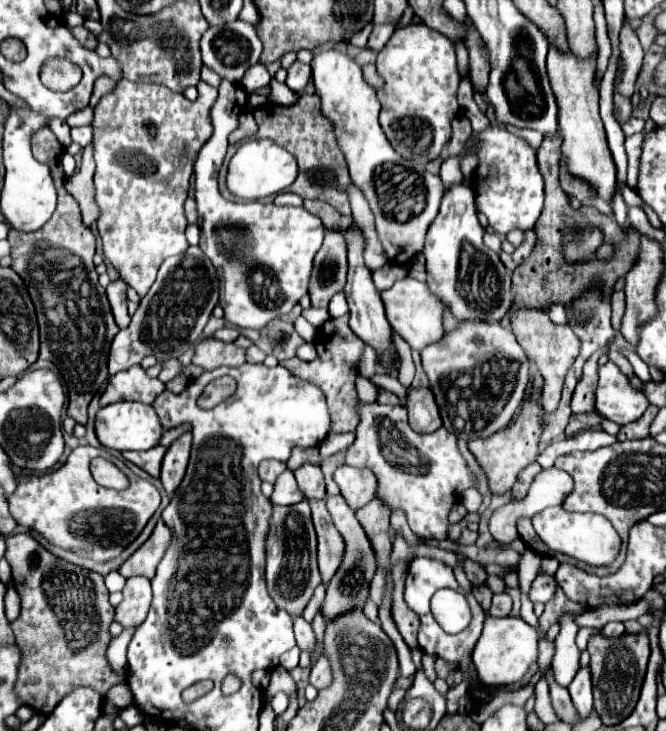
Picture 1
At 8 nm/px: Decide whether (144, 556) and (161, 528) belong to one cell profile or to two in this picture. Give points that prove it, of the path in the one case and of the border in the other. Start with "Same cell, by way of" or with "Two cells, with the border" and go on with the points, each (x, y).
Same cell, by way of (153, 558)

